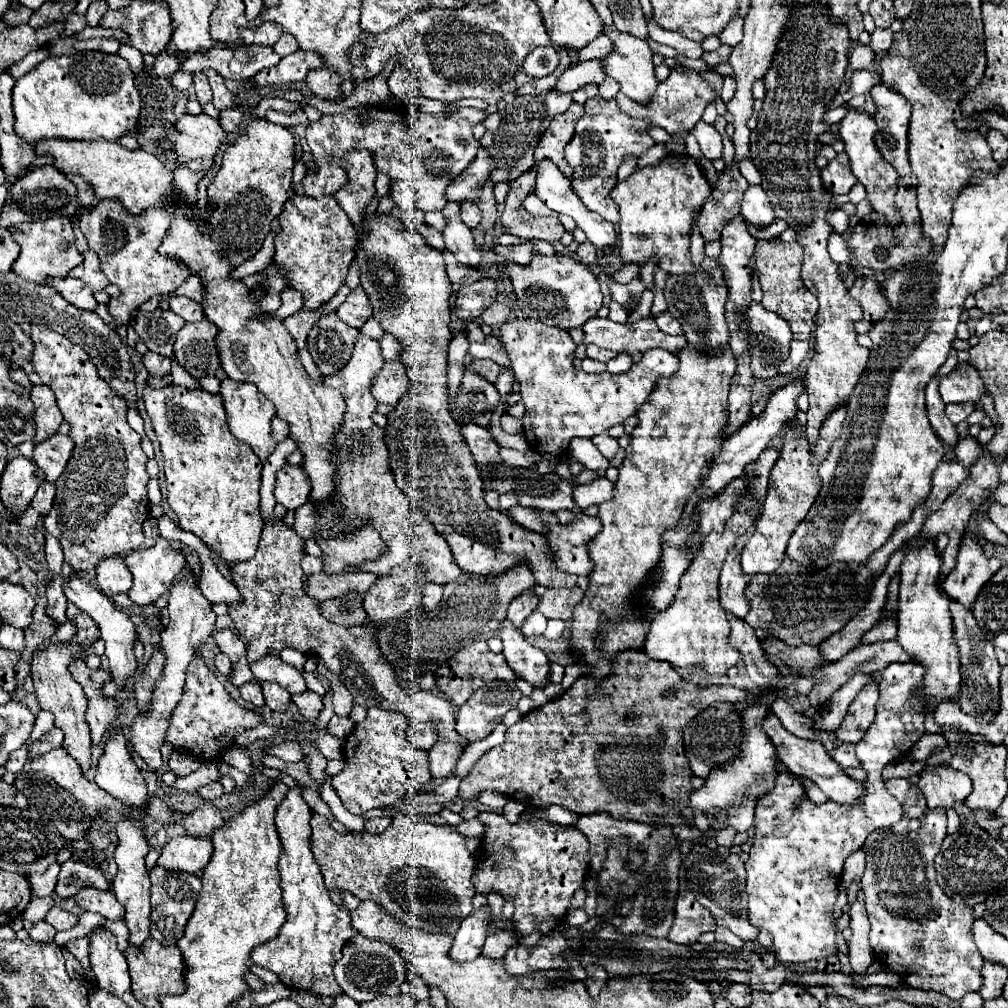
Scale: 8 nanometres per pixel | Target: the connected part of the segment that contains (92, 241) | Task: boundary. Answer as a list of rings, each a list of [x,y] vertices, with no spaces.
[[[100,200],[98,206],[80,216],[80,230],[86,236],[90,250],[94,250],[102,262],[102,270],[108,276],[110,284],[116,284],[122,296],[110,299],[107,309],[114,319],[116,330],[126,326],[130,321],[130,314],[158,294],[168,294],[184,284],[192,272],[188,272],[186,264],[180,260],[172,260],[170,256],[160,256],[158,248],[166,234],[166,218],[158,210],[148,210],[144,216],[132,216],[124,212],[124,206],[118,200]]]

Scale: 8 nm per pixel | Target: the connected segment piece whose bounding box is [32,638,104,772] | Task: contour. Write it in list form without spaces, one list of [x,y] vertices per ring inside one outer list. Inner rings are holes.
[[[96,638],[96,644],[88,648],[88,652],[80,652],[76,644],[70,642],[56,642],[50,644],[44,650],[34,652],[32,656],[32,680],[34,680],[34,692],[38,696],[38,702],[42,710],[48,710],[56,716],[56,728],[64,732],[64,748],[66,752],[80,764],[80,768],[86,772],[90,768],[90,732],[88,732],[88,722],[84,720],[84,712],[88,708],[88,698],[84,696],[84,690],[76,680],[72,680],[72,674],[68,672],[68,664],[76,660],[76,656],[90,656],[95,654],[102,656],[104,654],[104,640]]]

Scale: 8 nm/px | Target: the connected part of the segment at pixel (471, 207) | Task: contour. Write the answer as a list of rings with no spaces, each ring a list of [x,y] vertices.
[[[464,200],[460,202],[460,212],[462,212],[462,222],[468,226],[468,228],[476,228],[482,214],[480,214],[480,208],[476,204],[472,204],[470,200]]]

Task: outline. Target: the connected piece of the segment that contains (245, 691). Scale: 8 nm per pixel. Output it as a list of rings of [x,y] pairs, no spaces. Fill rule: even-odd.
[[[252,680],[252,684],[242,684],[238,690],[240,690],[242,698],[252,702],[256,708],[264,706],[264,696],[262,696],[262,688],[260,688],[258,680]]]

